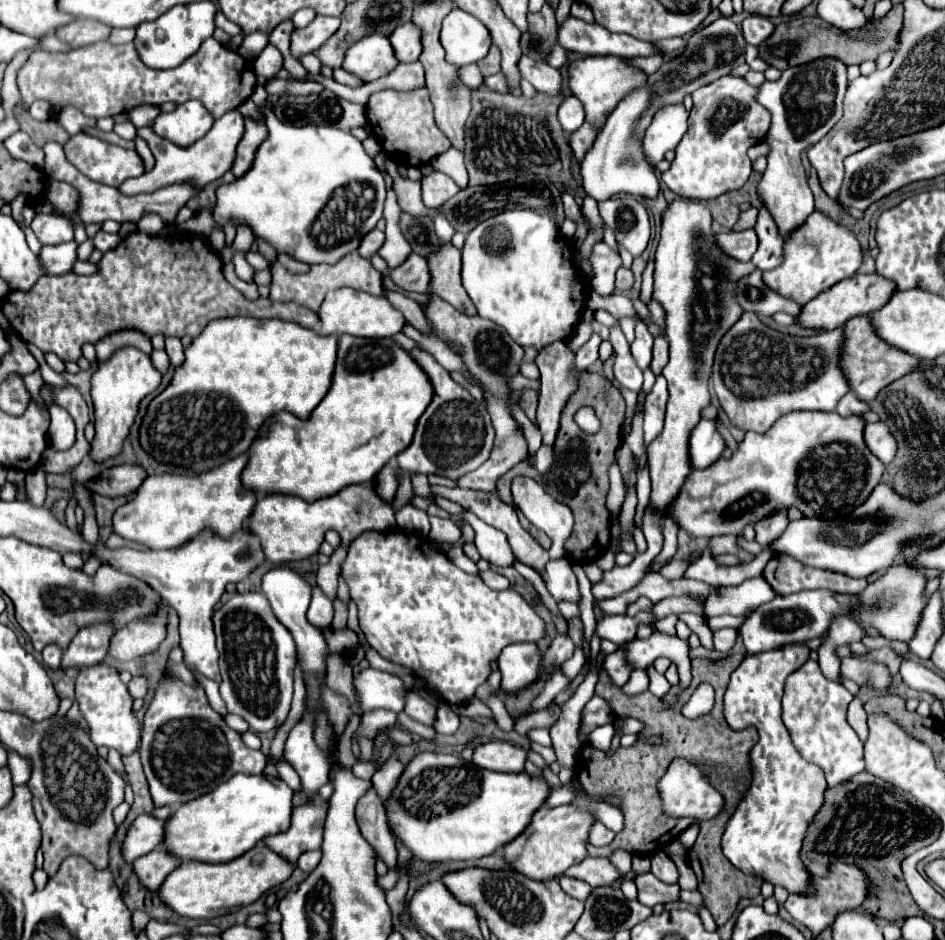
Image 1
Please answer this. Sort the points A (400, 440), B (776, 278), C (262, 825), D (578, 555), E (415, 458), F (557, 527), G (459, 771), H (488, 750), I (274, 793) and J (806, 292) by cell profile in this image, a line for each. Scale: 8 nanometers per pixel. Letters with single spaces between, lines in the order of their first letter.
A
B J
C I
D
E
F
G
H

